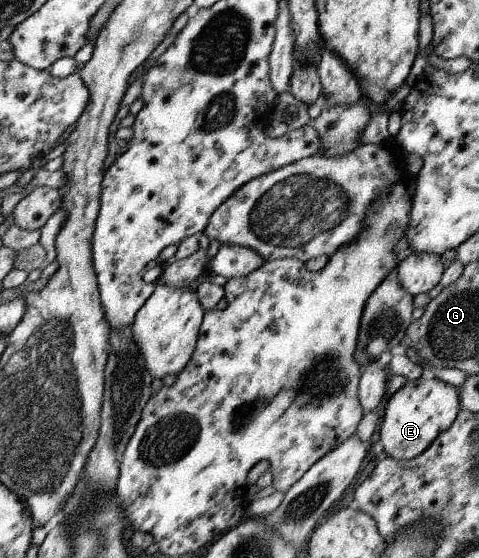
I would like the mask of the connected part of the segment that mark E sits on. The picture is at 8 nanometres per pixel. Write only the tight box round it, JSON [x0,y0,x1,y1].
[375,377,461,461]

